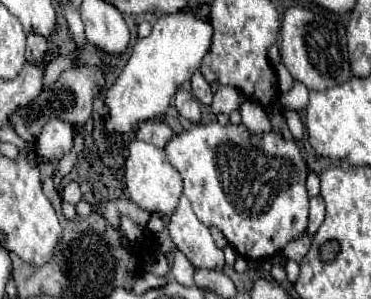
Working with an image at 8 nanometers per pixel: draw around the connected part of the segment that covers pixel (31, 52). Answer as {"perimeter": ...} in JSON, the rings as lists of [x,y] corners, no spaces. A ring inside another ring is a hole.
{"perimeter":[[[28,33],[28,41],[26,41],[26,59],[28,61],[40,61],[44,51],[48,49],[48,39],[38,35],[38,33]]]}

